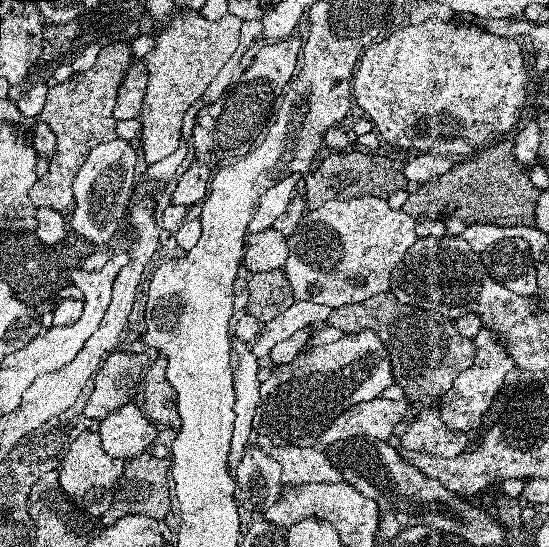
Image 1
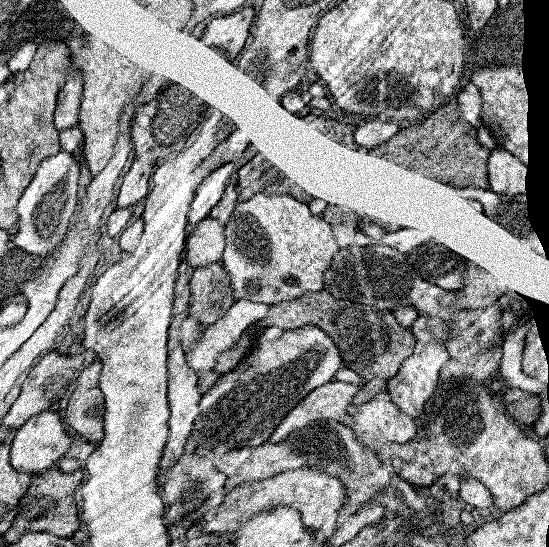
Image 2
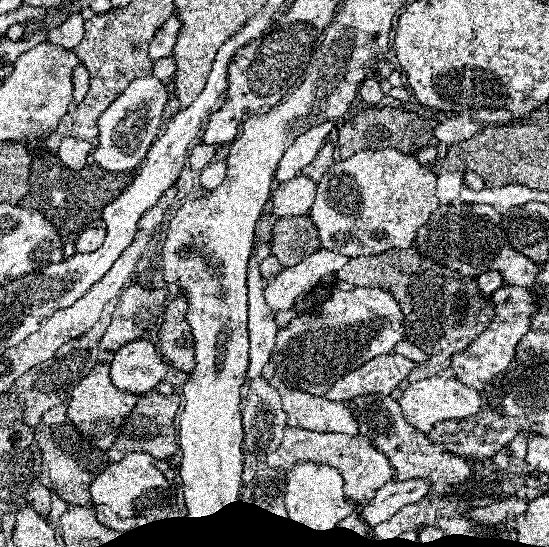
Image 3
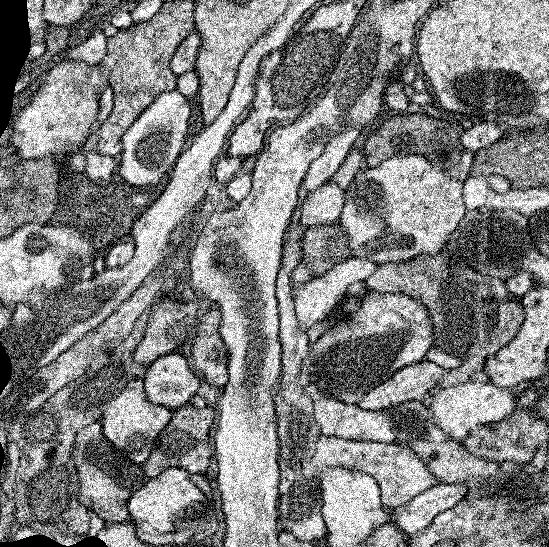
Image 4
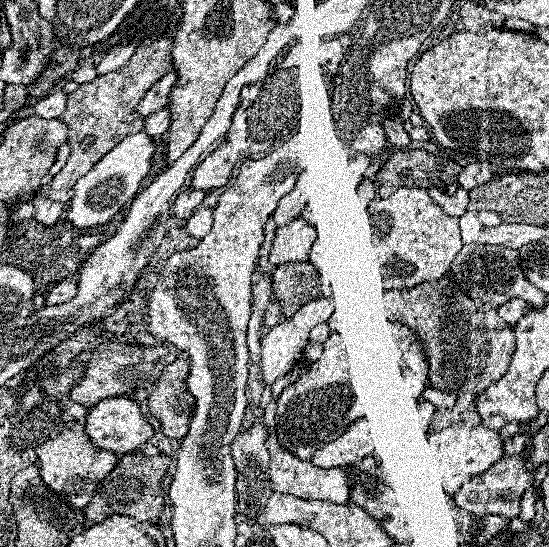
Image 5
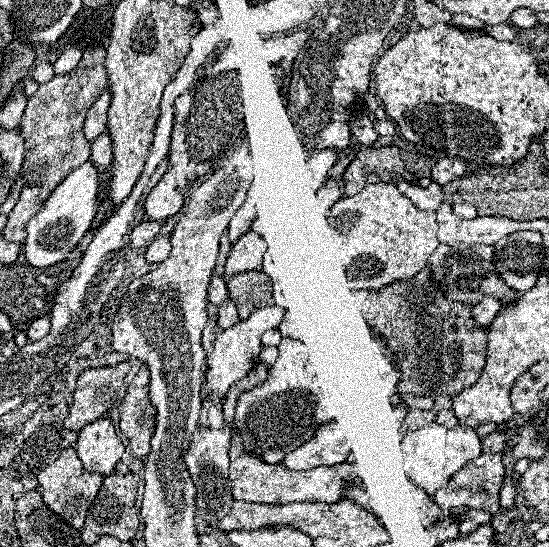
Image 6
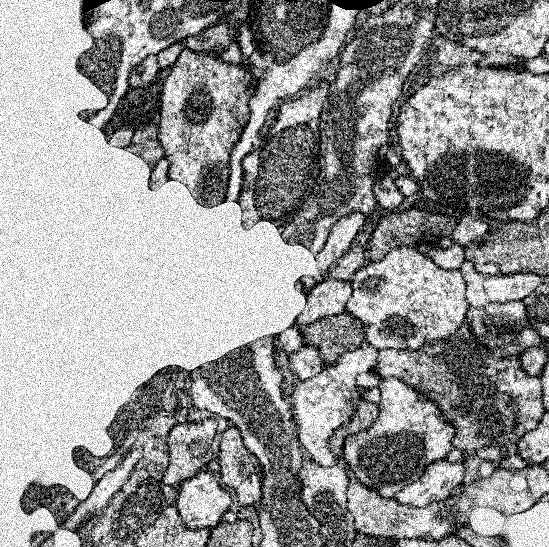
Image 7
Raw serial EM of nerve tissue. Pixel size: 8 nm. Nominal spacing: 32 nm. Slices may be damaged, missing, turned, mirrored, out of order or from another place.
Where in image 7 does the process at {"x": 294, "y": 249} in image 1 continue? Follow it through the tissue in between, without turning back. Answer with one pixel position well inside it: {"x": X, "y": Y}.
{"x": 407, "y": 299}

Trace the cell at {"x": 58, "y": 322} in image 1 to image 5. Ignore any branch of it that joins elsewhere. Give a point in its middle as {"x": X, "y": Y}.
{"x": 64, "y": 291}

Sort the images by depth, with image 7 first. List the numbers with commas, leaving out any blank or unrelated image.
7, 6, 5, 4, 3, 2, 1

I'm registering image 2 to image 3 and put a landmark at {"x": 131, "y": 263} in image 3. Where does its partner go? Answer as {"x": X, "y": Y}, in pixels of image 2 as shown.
{"x": 52, "y": 329}

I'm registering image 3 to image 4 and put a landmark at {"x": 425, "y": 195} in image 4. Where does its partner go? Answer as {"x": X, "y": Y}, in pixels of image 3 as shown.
{"x": 398, "y": 188}

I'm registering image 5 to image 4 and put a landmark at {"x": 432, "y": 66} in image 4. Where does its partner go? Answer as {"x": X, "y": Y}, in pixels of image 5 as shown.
{"x": 426, "y": 106}

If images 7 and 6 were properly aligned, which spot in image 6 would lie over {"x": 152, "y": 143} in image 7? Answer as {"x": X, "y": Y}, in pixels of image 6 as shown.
{"x": 98, "y": 70}

